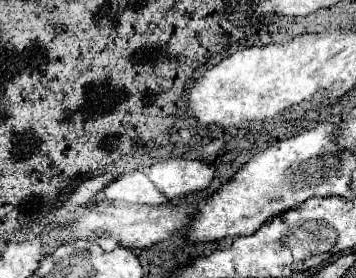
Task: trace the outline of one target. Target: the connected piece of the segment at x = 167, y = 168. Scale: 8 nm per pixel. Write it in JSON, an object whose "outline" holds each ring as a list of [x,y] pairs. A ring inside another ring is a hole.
{"outline":[[[173,158],[165,162],[157,162],[149,168],[149,178],[165,196],[171,200],[179,200],[187,194],[203,192],[213,182],[213,168],[203,164],[201,160],[185,160]]]}

